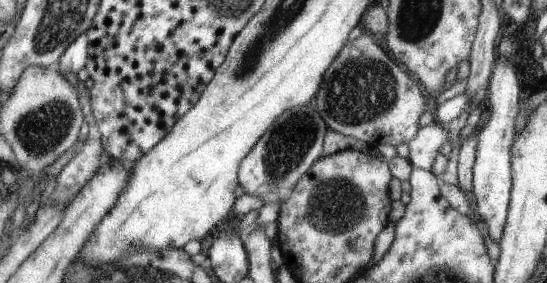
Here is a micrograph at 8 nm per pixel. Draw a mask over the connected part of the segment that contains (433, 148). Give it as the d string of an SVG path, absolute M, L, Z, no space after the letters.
M433 121L423 128L419 128L417 135L408 144L409 154L406 160L412 168L431 170L439 148L449 141L449 134L445 126Z

